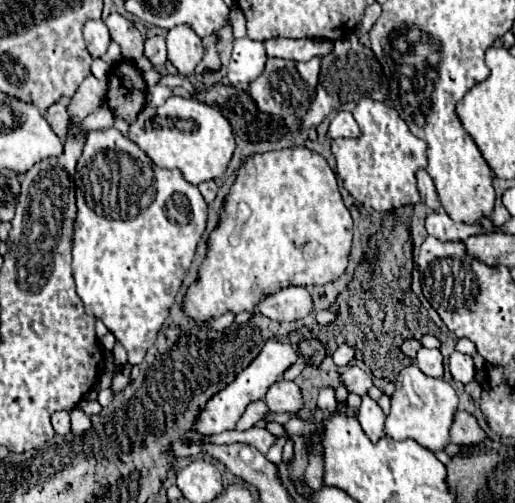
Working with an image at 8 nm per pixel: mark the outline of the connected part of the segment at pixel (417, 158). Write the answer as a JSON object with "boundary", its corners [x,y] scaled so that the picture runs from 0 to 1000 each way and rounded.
{"boundary":[[[718,193],[699,197],[683,229],[699,252],[699,272],[645,280],[652,344],[664,356],[668,376],[707,412],[722,412],[738,423],[773,416],[781,408],[816,404],[808,340],[827,328],[827,280],[796,264],[769,217]]]}

